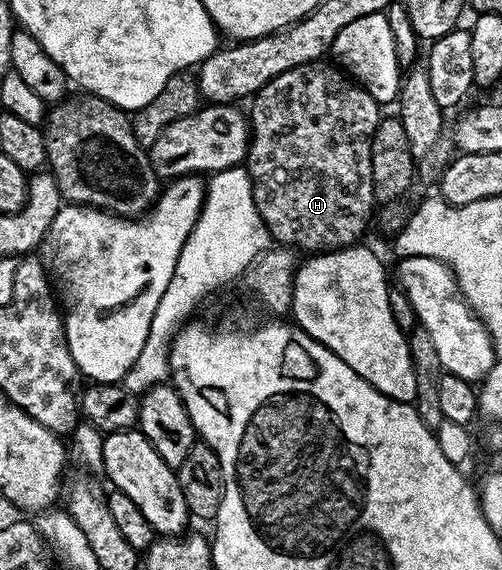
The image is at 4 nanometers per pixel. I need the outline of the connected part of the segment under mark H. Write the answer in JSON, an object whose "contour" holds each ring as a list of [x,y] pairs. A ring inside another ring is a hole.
{"contour":[[[328,62],[294,66],[294,70],[286,70],[286,74],[278,74],[278,78],[266,82],[266,86],[259,88],[256,95],[251,97],[250,104],[252,104],[252,112],[250,111],[250,139],[246,167],[248,176],[252,179],[254,202],[258,206],[258,214],[262,218],[262,222],[268,228],[269,237],[277,245],[291,246],[296,250],[309,248],[307,251],[312,254],[355,245],[359,241],[356,239],[368,228],[368,218],[371,214],[373,217],[374,214],[374,208],[372,212],[374,197],[372,195],[372,175],[370,174],[370,146],[374,138],[374,130],[382,119],[381,105],[364,87],[349,79],[339,67],[331,68]]]}

